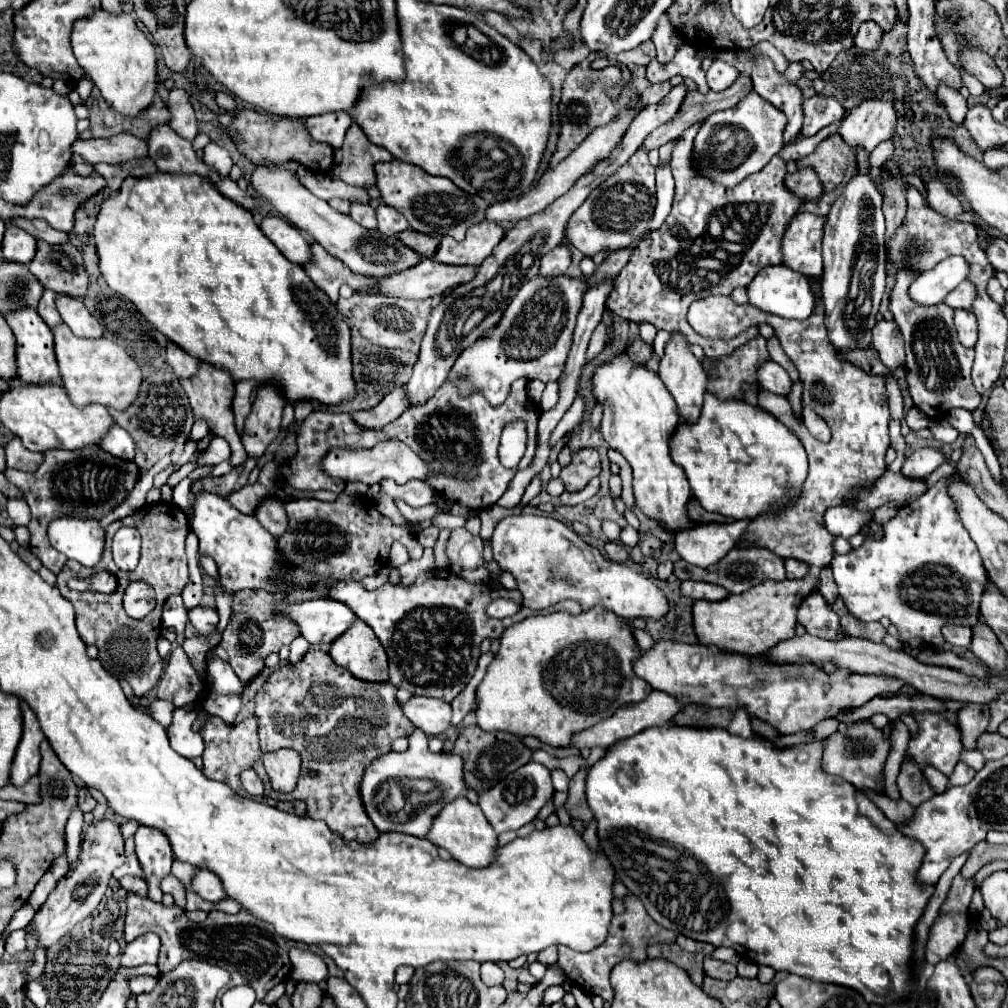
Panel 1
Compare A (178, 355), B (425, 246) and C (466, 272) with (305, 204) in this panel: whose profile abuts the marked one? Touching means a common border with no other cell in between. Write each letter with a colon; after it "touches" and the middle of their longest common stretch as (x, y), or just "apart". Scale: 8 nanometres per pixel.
A: apart
B: touches (409, 247)
C: touches (401, 271)

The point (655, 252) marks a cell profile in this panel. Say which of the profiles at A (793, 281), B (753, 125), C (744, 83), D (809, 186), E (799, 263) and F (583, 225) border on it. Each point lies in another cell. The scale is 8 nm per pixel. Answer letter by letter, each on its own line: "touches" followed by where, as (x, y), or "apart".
A: touches (761, 269)
B: touches (715, 181)
C: touches (686, 128)
D: touches (792, 191)
E: touches (784, 234)
F: touches (639, 240)

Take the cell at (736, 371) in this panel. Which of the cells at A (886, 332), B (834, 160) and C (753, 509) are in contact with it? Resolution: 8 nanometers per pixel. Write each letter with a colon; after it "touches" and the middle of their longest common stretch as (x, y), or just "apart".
A: apart
B: apart
C: touches (724, 398)

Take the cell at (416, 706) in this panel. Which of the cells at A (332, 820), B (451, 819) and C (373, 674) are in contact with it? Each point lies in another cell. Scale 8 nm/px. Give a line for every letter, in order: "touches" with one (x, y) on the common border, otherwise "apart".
A: touches (407, 717)
B: apart
C: apart

